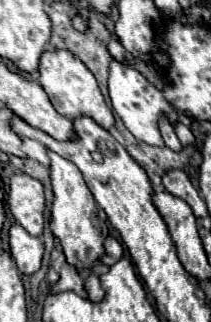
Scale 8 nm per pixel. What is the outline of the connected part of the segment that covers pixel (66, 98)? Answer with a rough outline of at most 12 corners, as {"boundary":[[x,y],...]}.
{"boundary":[[45,51],[39,81],[67,119],[115,125],[97,79],[69,51]]}

